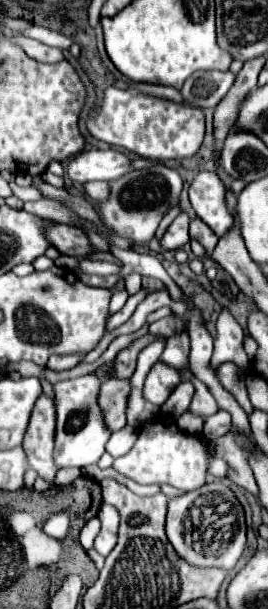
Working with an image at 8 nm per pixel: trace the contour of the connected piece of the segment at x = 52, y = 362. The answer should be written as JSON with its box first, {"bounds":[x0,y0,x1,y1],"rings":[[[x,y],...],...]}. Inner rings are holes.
{"bounds":[49,355,81,371],"rings":[[[53,355],[49,357],[49,369],[51,371],[65,371],[65,369],[71,369],[79,363],[81,355]]]}

